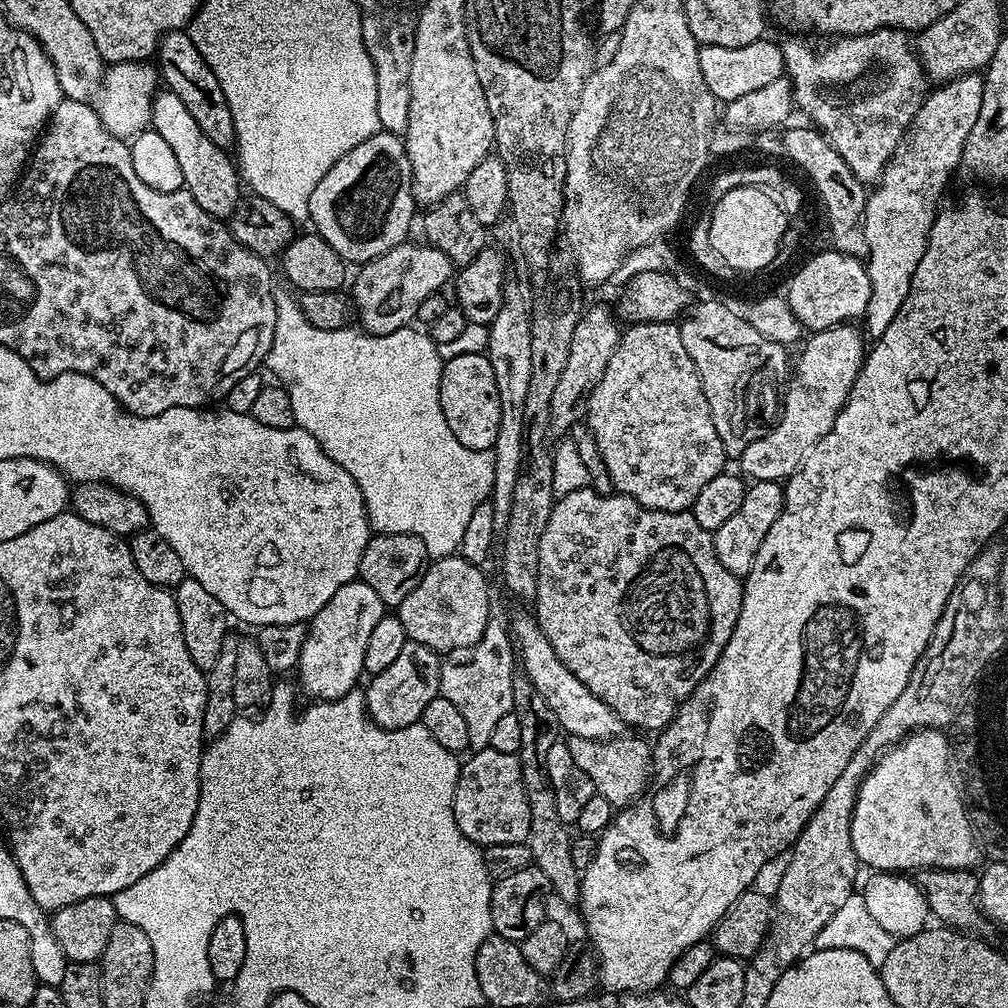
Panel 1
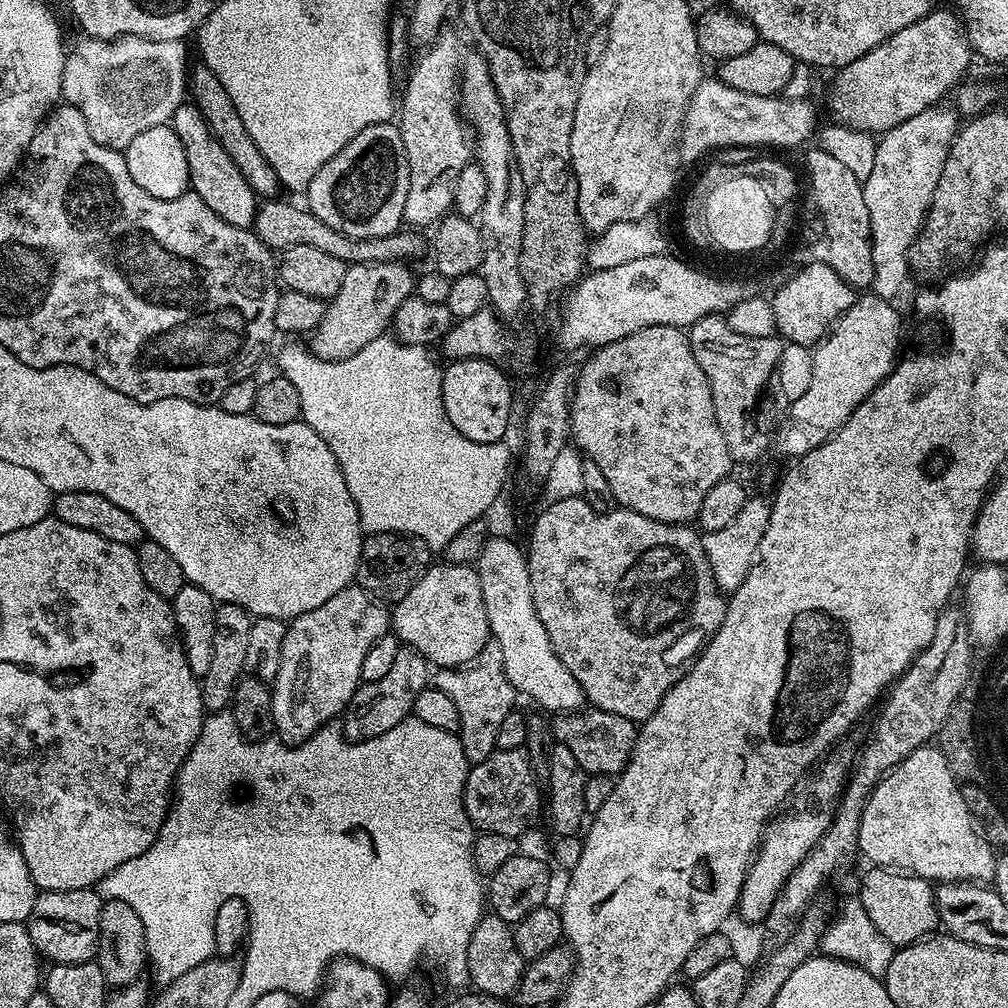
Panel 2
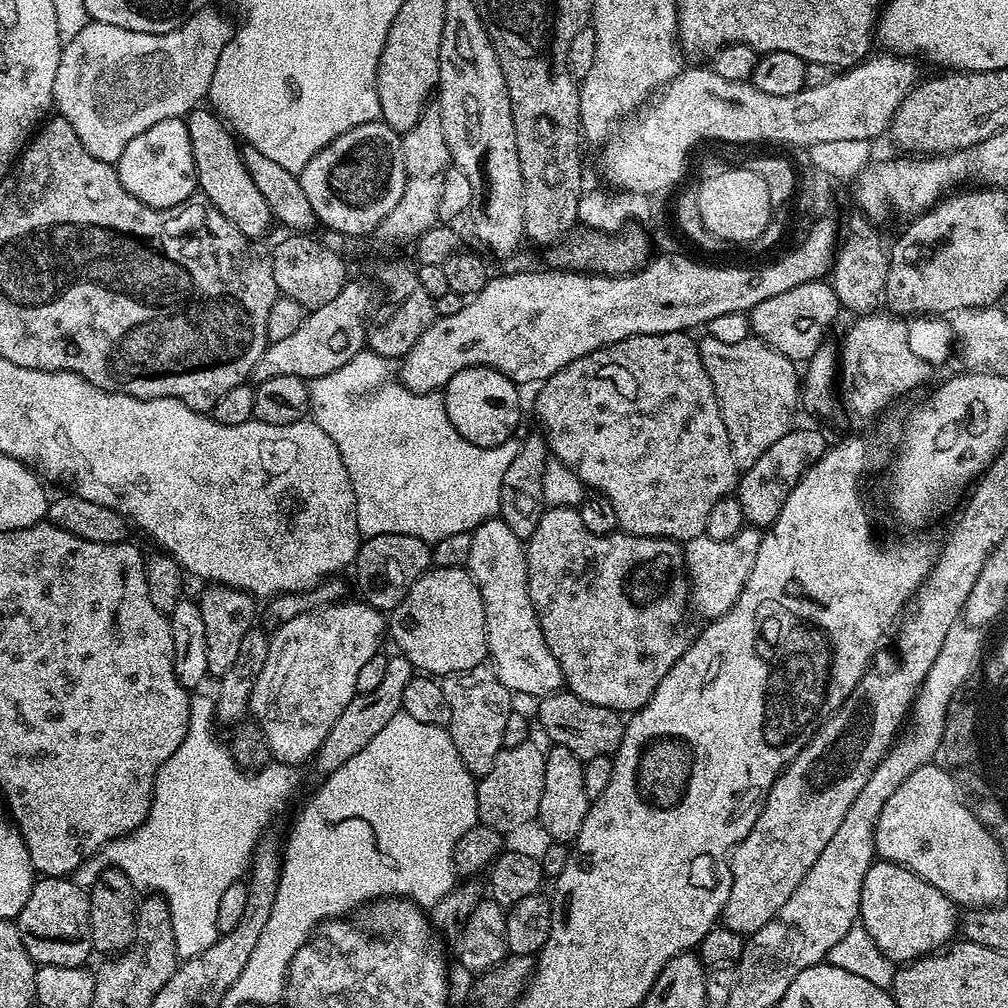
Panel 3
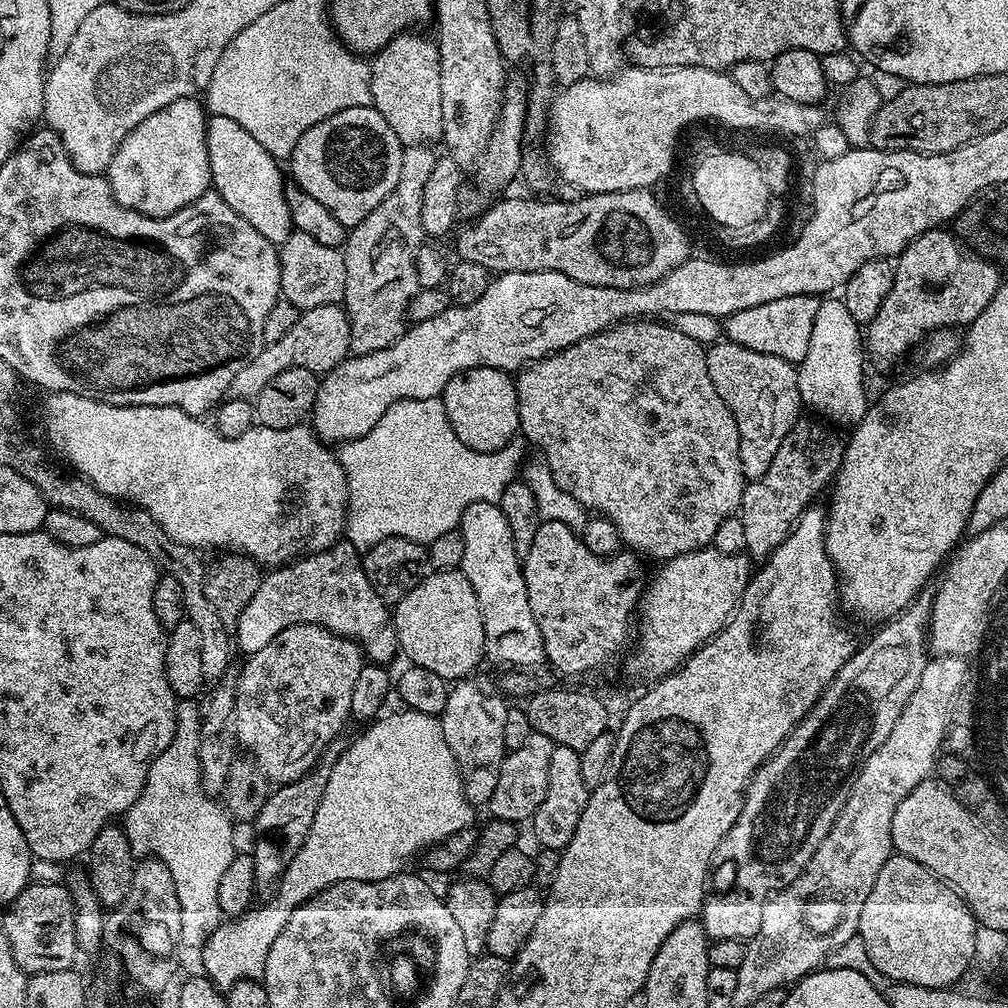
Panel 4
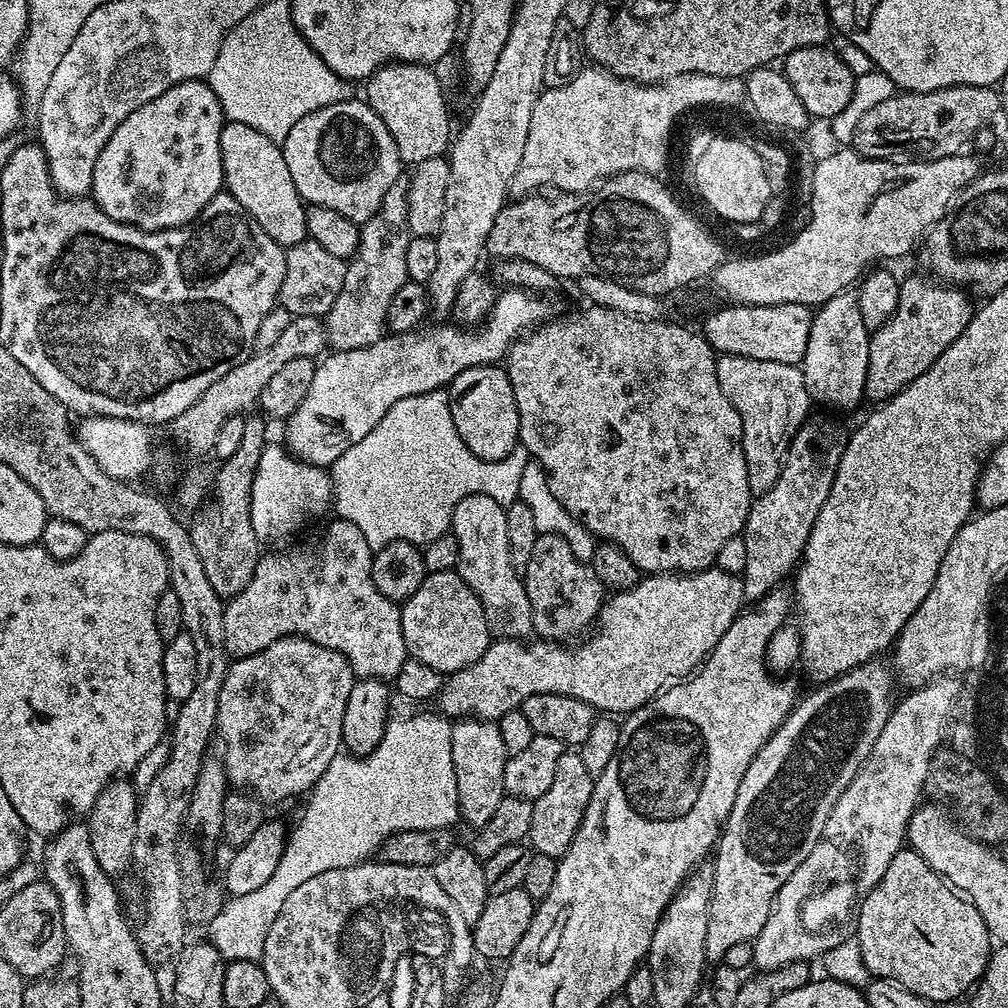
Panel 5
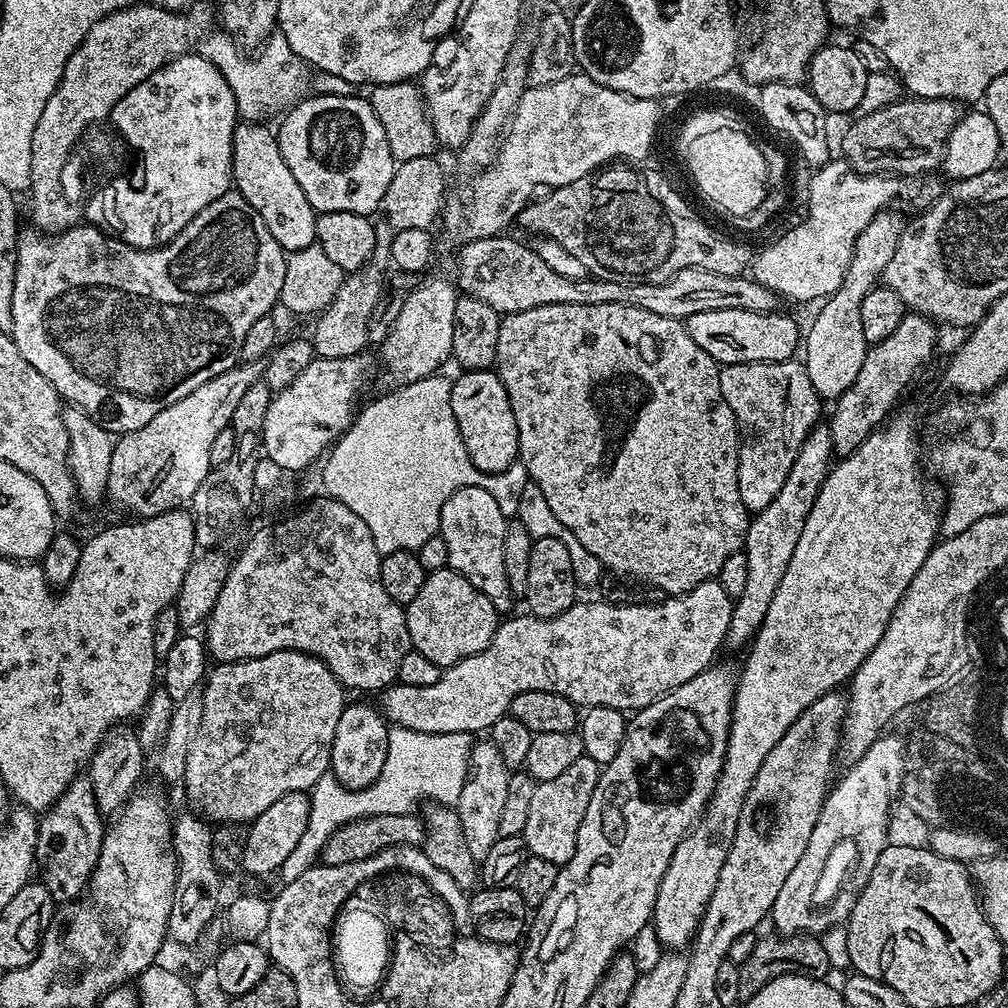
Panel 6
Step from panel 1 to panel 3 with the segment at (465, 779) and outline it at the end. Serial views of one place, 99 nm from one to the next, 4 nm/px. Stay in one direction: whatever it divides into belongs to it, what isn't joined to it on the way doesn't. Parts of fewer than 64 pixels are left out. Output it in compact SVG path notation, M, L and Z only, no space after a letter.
M535 742L500 749L498 758L494 758L494 766L476 782L479 823L511 834L515 828L524 828L536 820L538 802L542 802L542 781L546 778L544 753L545 749Z

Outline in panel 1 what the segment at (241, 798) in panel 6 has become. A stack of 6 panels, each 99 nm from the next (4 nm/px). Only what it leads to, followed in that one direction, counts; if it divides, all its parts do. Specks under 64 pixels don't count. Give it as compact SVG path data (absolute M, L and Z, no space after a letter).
M359 578L346 582L314 618L307 621L302 652L296 663L295 675L300 675L298 688L313 701L337 700L357 687L356 679L365 675L366 641L376 623L386 615L382 598Z

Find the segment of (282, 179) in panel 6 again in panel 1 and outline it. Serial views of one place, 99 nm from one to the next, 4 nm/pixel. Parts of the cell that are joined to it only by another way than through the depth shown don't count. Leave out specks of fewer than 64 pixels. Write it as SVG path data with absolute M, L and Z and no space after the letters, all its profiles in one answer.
M167 90L157 91L152 101L151 131L162 134L166 143L178 157L178 166L182 170L184 188L206 210L206 214L217 218L232 215L234 206L238 206L242 195L242 181L233 157L225 149L214 146L202 130L198 130L198 122L186 110L186 105L178 98L178 94Z

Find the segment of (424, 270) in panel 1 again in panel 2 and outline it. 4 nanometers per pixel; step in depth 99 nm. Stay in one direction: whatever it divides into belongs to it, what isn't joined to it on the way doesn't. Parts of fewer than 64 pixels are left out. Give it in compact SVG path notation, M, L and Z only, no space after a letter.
M407 263L350 264L345 267L342 286L324 311L322 322L311 333L310 351L323 360L345 360L385 335L393 327L396 311L413 295L417 277Z

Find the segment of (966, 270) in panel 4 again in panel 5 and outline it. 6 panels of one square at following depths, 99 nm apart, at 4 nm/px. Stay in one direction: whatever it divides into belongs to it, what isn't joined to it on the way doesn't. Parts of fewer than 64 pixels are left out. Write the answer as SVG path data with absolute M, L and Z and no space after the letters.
M905 275L901 279L898 306L895 307L894 314L890 314L886 323L870 335L864 396L868 400L872 399L872 402L889 400L910 382L914 382L918 374L926 374L926 370L934 366L936 359L972 321L973 297L955 284L945 284L928 276Z

